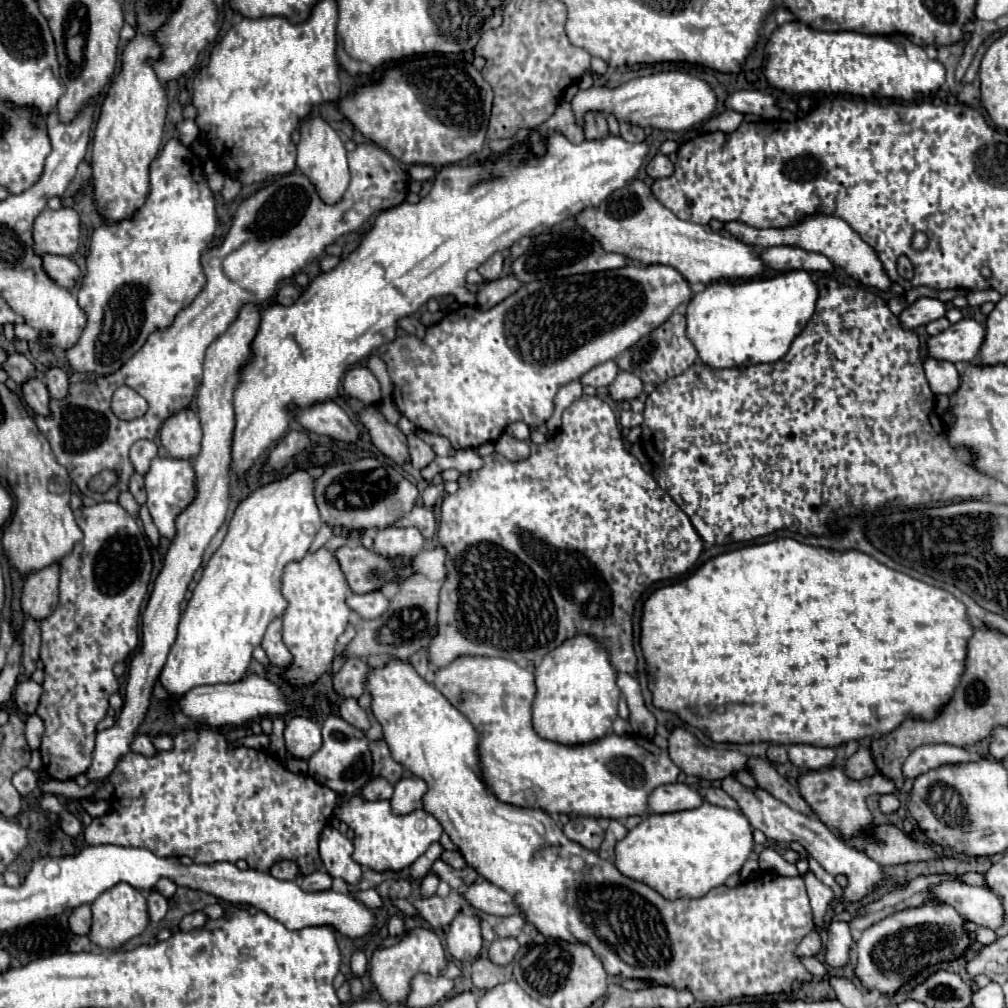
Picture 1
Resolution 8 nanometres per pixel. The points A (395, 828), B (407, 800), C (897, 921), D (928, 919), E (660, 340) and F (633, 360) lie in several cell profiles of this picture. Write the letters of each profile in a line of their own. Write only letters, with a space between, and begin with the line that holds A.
A
B
C D
E F

